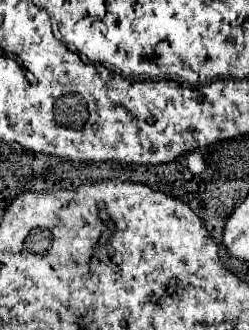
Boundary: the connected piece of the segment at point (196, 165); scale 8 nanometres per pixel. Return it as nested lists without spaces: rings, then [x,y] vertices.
[[[193,150],[187,154],[187,168],[193,172],[193,174],[201,174],[205,170],[205,160],[201,156],[199,150]]]

